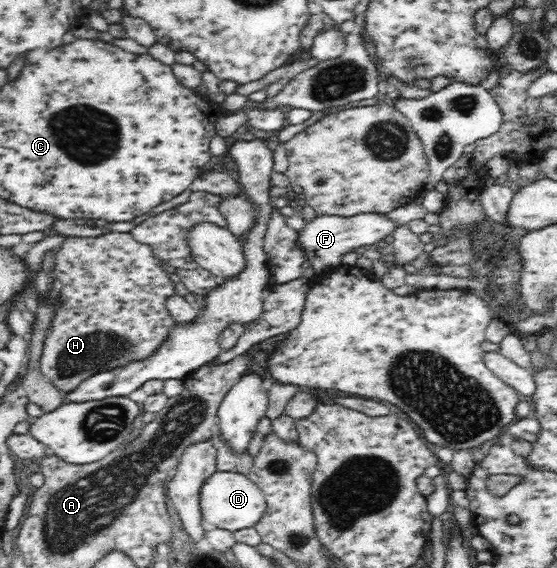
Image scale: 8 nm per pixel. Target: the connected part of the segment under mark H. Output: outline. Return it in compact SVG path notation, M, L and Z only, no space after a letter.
M110 232L108 234L102 234L96 236L96 238L77 238L69 237L59 248L57 248L56 264L53 275L55 276L55 282L60 284L58 288L58 302L56 302L56 310L54 310L54 318L50 323L49 333L44 340L43 352L39 358L39 369L42 376L48 382L51 382L56 388L60 389L64 393L70 393L78 385L89 376L100 372L101 370L108 370L117 366L125 365L134 359L141 359L146 356L150 356L166 338L168 338L168 331L171 330L175 320L171 317L171 314L166 310L164 301L167 296L174 295L174 284L168 279L167 274L159 268L158 262L152 253L152 249L146 244L137 242L130 233L122 234L118 232Z

